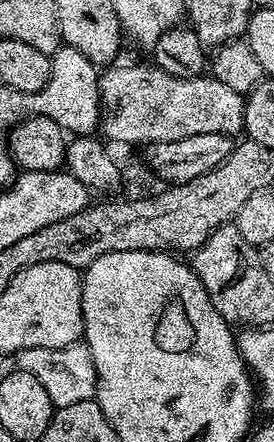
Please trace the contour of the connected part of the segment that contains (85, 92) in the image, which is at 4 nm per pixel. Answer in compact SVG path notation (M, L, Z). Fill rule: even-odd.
M62 46L51 57L50 80L46 88L38 93L28 93L23 98L23 108L27 115L44 115L54 120L65 133L74 136L91 135L99 127L102 118L102 101L99 71L88 58L77 49Z

